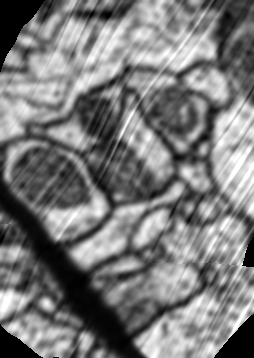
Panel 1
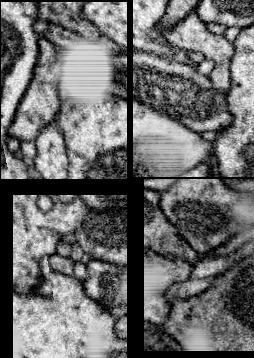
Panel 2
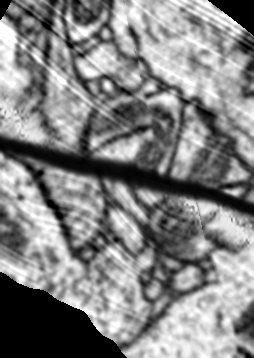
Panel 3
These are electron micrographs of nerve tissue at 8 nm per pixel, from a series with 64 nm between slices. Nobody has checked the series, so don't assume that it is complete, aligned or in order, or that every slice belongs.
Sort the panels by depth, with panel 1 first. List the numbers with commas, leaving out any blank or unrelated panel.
1, 3, 2

